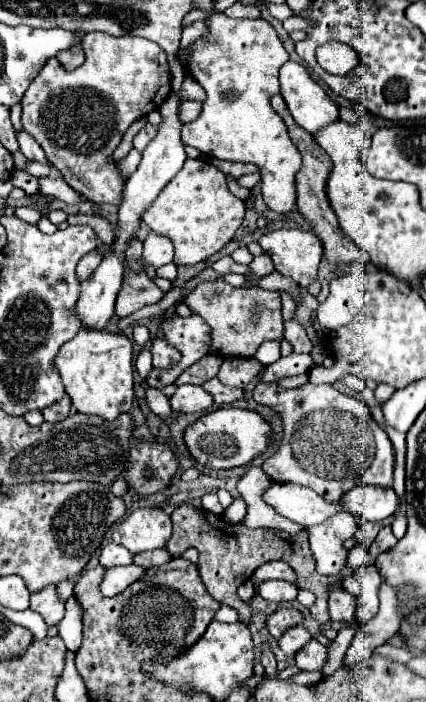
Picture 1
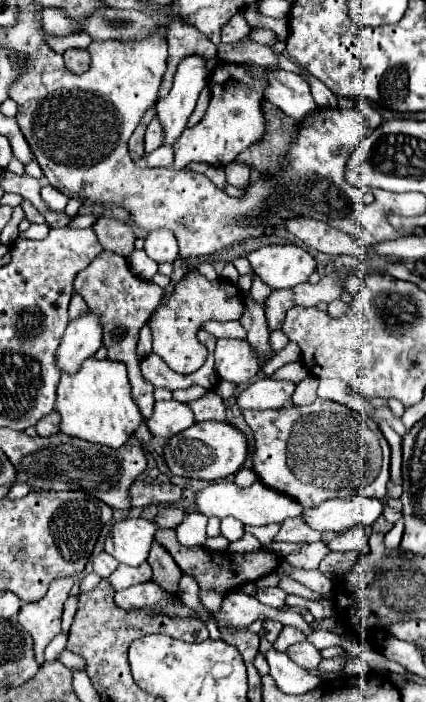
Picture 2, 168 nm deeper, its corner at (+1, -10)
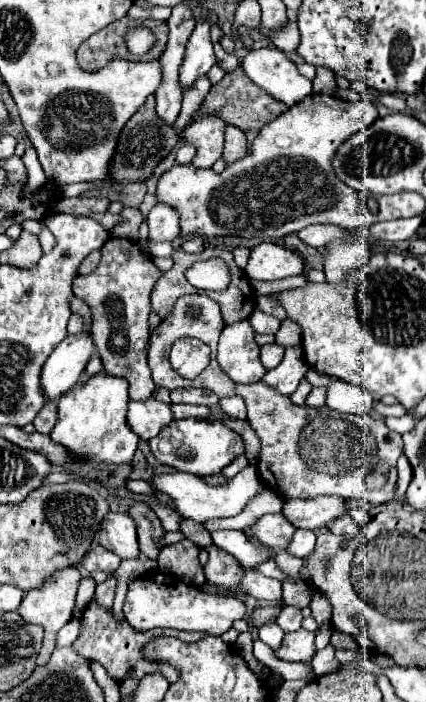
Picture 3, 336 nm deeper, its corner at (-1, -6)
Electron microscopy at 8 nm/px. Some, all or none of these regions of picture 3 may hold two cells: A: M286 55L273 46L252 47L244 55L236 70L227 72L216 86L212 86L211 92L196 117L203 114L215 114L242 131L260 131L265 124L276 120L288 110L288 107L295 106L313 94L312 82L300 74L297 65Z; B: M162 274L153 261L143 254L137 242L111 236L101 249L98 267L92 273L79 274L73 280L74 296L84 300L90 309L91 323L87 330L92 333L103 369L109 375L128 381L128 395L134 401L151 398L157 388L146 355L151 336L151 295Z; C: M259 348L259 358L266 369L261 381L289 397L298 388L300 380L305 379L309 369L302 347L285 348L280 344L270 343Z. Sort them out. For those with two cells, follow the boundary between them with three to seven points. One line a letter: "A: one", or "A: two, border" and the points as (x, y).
A: two, border (239, 67), (259, 87), (289, 106)
B: one
C: two, border (285, 348), (281, 361), (266, 371)

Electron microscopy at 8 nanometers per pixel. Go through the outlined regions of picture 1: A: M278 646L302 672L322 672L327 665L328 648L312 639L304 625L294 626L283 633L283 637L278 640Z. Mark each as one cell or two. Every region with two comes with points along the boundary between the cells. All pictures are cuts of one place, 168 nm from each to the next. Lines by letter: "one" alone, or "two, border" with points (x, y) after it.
A: two, border (312, 639), (300, 650), (291, 660)

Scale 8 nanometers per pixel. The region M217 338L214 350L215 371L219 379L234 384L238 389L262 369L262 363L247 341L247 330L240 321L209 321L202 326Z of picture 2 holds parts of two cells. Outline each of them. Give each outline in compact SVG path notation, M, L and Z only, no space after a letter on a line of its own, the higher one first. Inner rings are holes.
M209 321L202 326L209 334L217 339L232 338L237 340L247 340L247 330L244 329L240 321L216 322Z
M217 339L214 359L219 379L234 384L238 389L248 385L262 369L262 363L247 340Z

